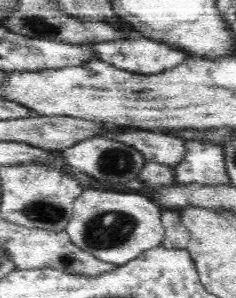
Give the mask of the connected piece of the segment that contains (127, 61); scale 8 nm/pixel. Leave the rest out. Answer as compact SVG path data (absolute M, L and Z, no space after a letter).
M134 36L120 41L105 41L102 43L85 43L99 53L100 61L115 66L115 68L134 73L155 74L175 68L187 57L185 53L159 41L151 41L147 37Z

